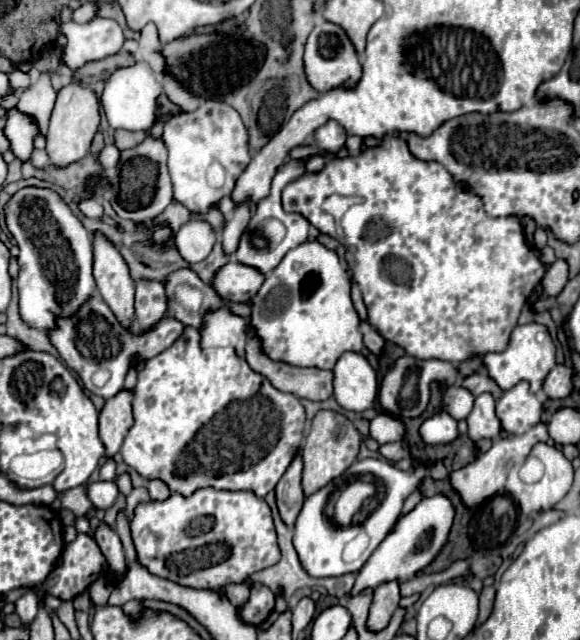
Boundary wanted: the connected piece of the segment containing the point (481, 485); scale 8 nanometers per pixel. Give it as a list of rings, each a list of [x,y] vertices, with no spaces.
[[[539,421],[537,425],[533,425],[531,429],[527,429],[523,435],[507,435],[503,439],[497,439],[493,443],[493,447],[479,455],[473,463],[469,463],[467,467],[459,469],[459,471],[453,471],[451,473],[451,485],[455,487],[455,491],[461,495],[463,503],[467,507],[477,507],[481,501],[485,501],[487,497],[491,495],[501,495],[505,493],[505,479],[507,479],[507,473],[509,469],[515,465],[515,463],[523,463],[523,459],[527,459],[529,451],[533,449],[535,443],[539,441],[547,441],[549,435],[547,435],[547,425],[543,421]]]

